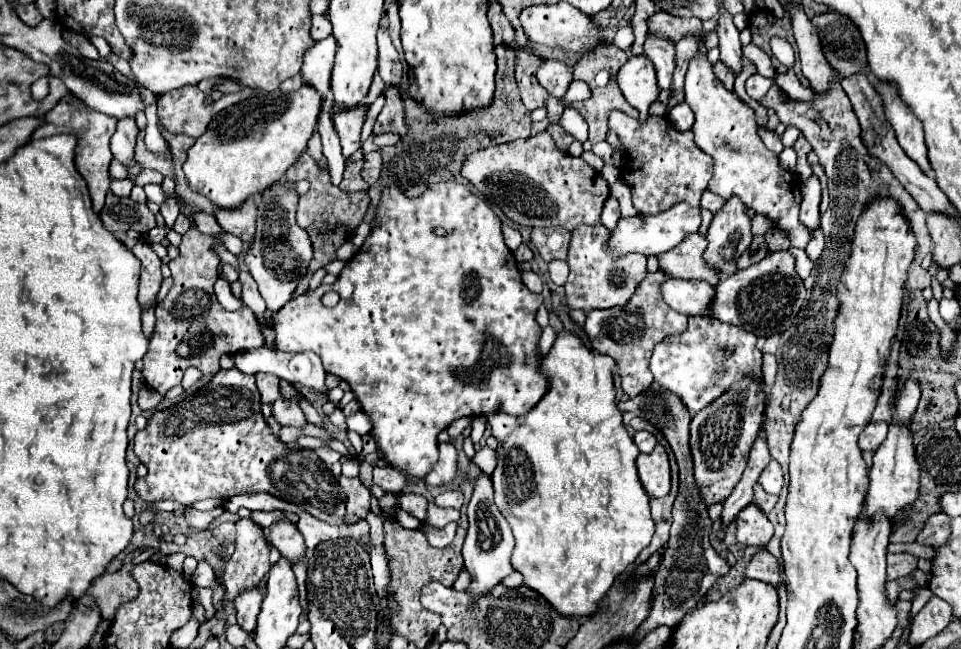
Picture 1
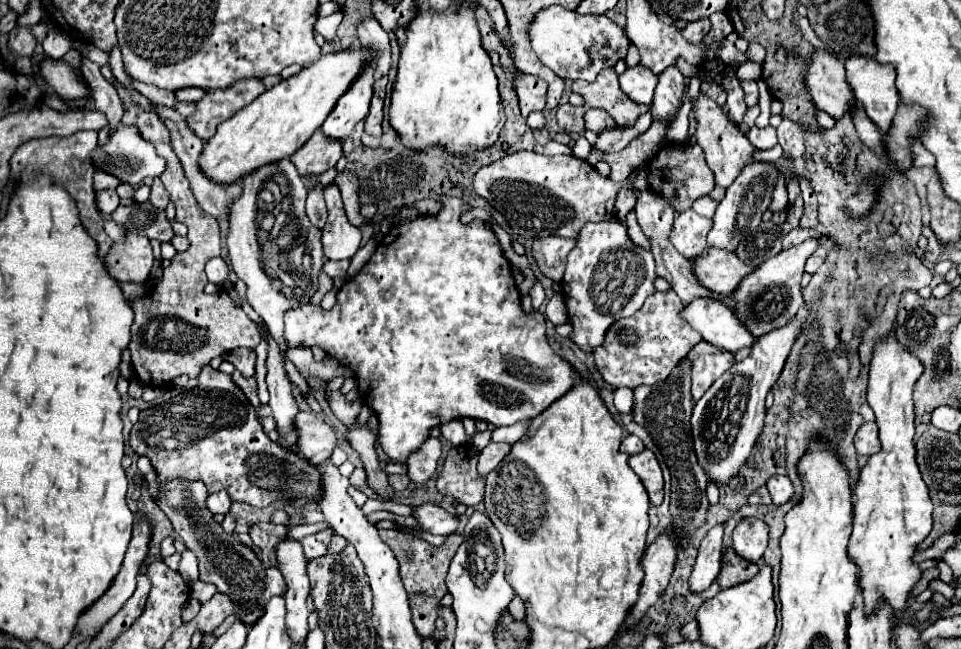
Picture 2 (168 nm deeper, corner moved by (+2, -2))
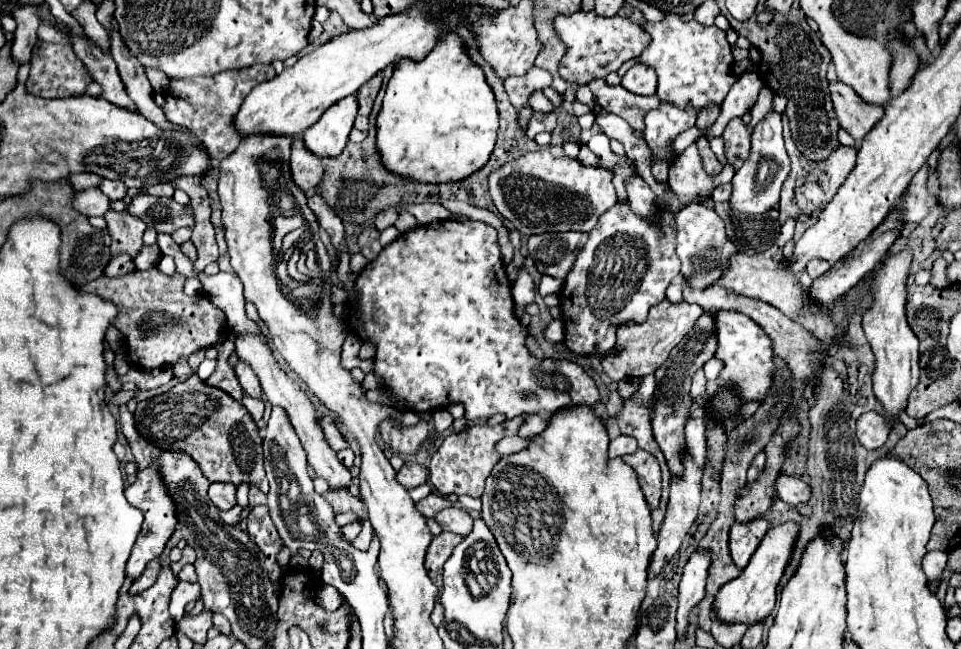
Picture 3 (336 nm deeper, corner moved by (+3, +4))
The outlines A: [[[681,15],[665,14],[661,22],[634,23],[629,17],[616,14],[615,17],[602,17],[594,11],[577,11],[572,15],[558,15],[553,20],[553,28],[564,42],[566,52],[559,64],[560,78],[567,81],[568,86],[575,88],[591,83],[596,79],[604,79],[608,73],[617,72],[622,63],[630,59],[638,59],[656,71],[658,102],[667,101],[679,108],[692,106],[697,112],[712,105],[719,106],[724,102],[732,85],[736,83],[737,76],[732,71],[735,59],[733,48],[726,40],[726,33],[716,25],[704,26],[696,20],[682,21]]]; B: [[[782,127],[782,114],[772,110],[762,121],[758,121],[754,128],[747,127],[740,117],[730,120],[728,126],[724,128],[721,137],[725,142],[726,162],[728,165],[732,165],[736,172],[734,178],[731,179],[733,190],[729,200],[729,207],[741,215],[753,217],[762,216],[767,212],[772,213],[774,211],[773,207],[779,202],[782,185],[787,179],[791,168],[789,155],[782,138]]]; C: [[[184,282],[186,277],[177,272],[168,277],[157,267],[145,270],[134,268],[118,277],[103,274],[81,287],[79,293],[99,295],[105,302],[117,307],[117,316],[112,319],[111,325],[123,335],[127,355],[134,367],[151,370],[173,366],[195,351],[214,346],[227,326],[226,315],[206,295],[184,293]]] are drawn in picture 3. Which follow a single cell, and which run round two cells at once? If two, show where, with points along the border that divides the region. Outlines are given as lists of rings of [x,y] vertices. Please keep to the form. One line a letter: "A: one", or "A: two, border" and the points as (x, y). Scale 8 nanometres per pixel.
A: two, border (643, 25), (643, 28), (649, 34), (650, 41), (638, 59)
B: two, border (751, 128), (750, 152), (735, 171)
C: one

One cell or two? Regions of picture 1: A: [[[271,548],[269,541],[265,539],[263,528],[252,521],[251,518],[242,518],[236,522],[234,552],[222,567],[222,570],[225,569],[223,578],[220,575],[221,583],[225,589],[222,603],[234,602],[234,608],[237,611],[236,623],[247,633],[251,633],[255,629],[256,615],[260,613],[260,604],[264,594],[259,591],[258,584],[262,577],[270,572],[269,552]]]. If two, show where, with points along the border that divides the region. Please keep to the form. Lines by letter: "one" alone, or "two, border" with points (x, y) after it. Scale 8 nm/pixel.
A: two, border (257, 586), (255, 585), (245, 590), (234, 601)

